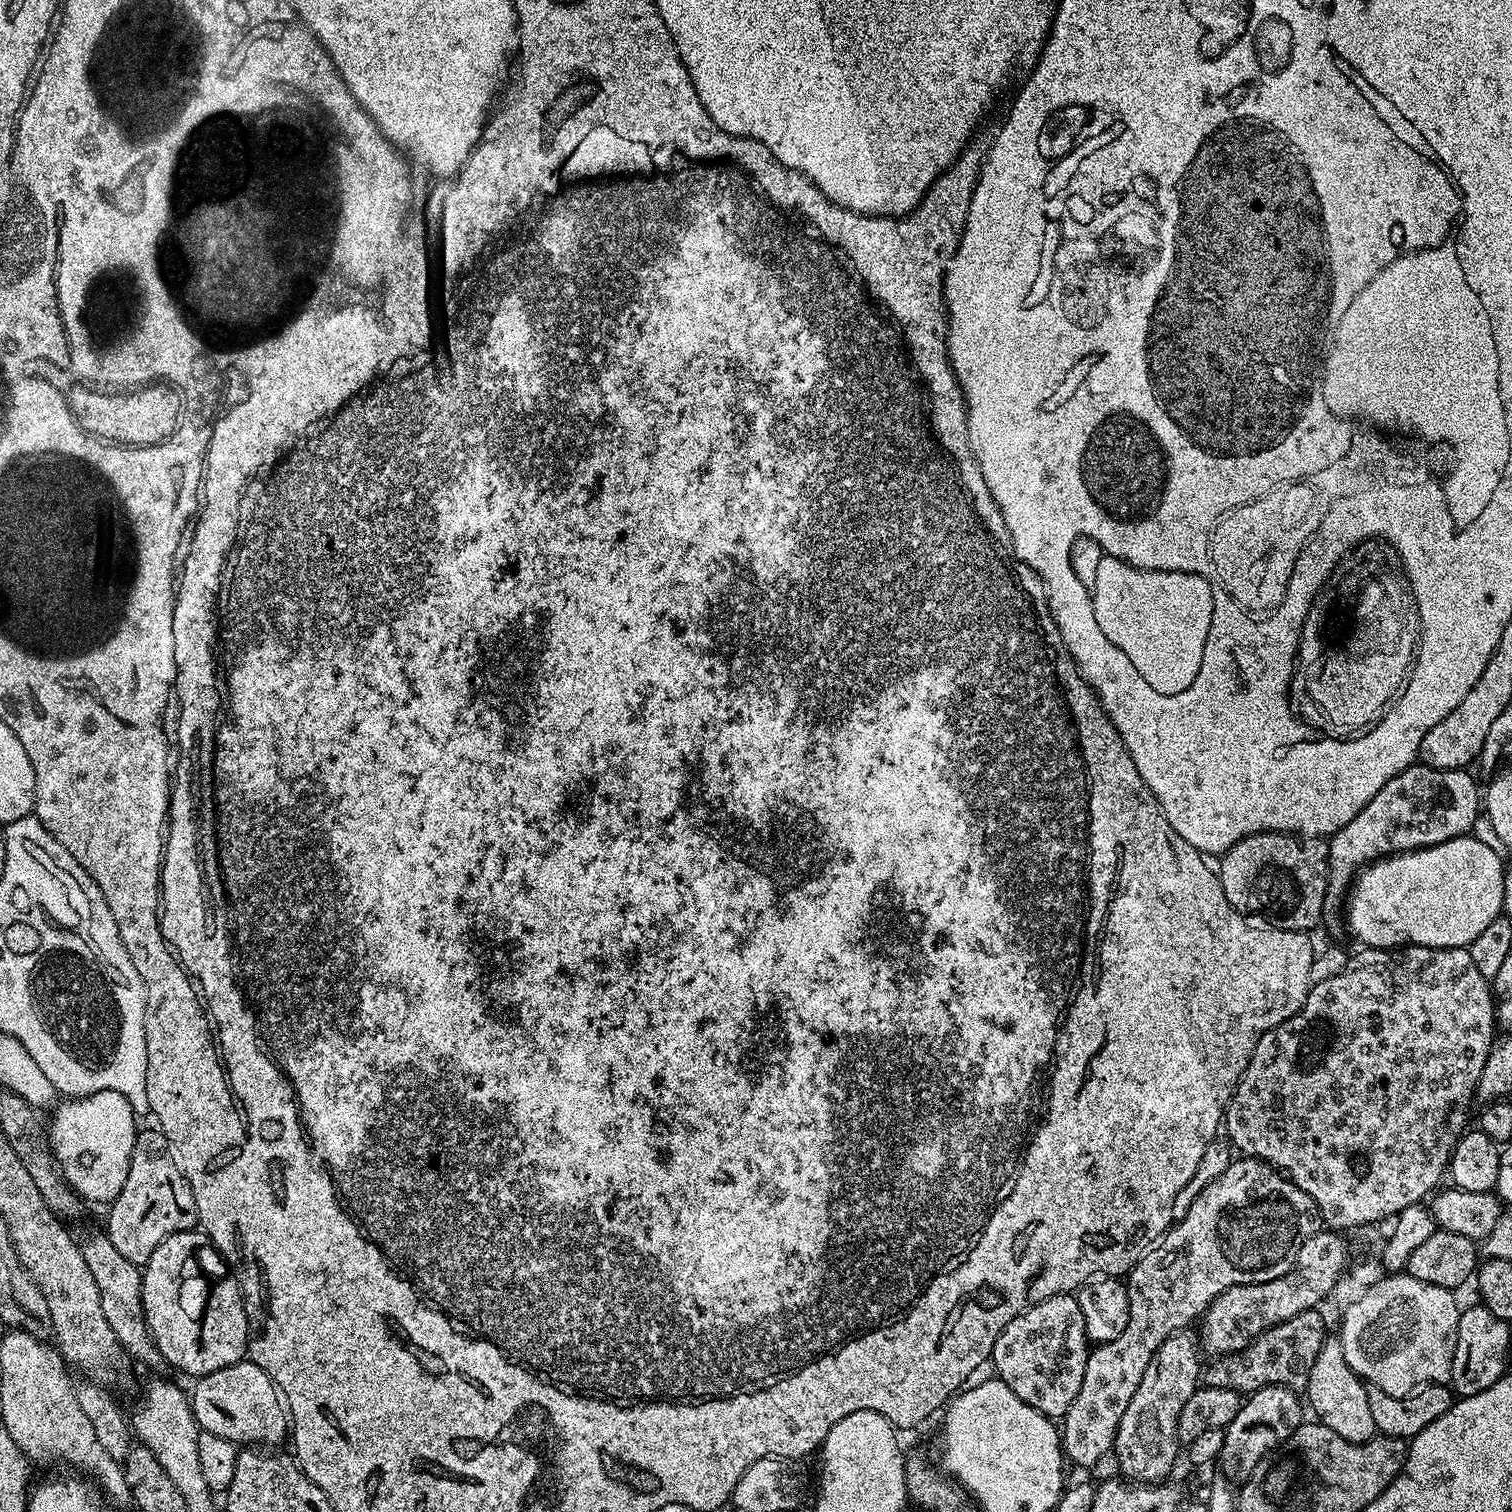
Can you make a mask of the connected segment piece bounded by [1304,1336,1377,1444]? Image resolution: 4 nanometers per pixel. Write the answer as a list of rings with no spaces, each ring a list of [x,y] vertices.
[[[1325,1337],[1322,1350],[1310,1370],[1310,1378],[1304,1392],[1306,1400],[1308,1396],[1309,1407],[1312,1406],[1317,1415],[1317,1421],[1329,1426],[1330,1430],[1341,1435],[1346,1441],[1365,1444],[1377,1435],[1374,1416],[1370,1411],[1367,1385],[1346,1362],[1339,1337]]]

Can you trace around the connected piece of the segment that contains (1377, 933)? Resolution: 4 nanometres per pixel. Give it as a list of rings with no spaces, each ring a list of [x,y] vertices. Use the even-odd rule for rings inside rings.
[[[1472,834],[1459,836],[1450,842],[1442,842],[1438,846],[1419,848],[1417,852],[1402,852],[1395,856],[1377,860],[1375,864],[1368,865],[1359,876],[1356,877],[1350,895],[1346,901],[1346,928],[1349,933],[1353,932],[1361,941],[1361,945],[1370,948],[1398,948],[1410,944],[1418,946],[1430,946],[1431,948],[1468,948],[1494,922],[1494,918],[1501,915],[1504,910],[1504,870],[1506,864],[1502,857],[1495,853],[1490,846],[1475,839]]]

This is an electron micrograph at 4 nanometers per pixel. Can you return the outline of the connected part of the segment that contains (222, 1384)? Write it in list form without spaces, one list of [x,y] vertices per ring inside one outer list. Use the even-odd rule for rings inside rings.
[[[245,1358],[234,1366],[226,1366],[222,1370],[214,1370],[214,1374],[206,1374],[195,1381],[196,1389],[191,1389],[190,1403],[196,1424],[201,1432],[218,1434],[218,1438],[226,1438],[237,1446],[272,1446],[280,1444],[290,1436],[290,1413],[282,1399],[282,1393],[276,1383],[257,1364]]]

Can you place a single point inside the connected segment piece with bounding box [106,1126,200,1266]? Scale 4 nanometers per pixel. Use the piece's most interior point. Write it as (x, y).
(157, 1201)

